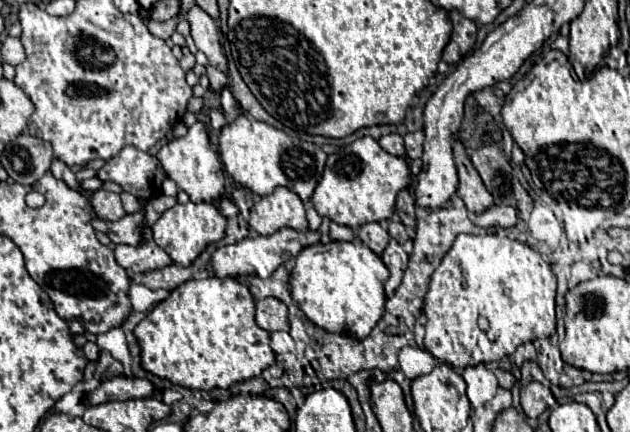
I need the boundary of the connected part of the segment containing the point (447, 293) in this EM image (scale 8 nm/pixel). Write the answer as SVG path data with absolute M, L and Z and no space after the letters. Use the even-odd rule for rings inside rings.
M494 233L482 237L458 235L450 251L444 255L442 263L430 275L430 283L422 307L422 313L426 315L424 351L428 351L434 359L448 363L456 371L480 363L500 361L502 357L512 355L520 345L556 333L554 295L556 295L556 277L550 265L542 259L542 255L536 249ZM480 315L488 319L490 323L488 331L482 331L478 327Z

